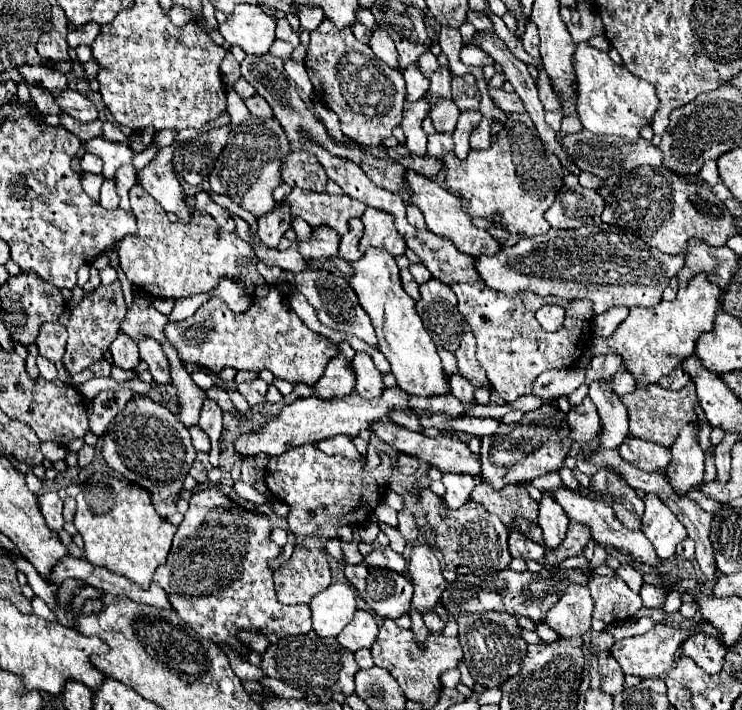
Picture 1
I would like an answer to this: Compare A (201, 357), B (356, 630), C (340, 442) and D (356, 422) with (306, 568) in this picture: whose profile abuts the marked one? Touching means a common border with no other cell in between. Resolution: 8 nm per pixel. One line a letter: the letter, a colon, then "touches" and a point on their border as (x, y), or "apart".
A: apart
B: apart
C: touches (336, 454)
D: touches (294, 448)

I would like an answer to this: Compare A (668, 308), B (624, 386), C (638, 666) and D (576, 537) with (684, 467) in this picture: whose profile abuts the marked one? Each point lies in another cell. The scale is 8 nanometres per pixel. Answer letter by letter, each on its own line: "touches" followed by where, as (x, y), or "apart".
A: apart
B: apart
C: apart
D: apart

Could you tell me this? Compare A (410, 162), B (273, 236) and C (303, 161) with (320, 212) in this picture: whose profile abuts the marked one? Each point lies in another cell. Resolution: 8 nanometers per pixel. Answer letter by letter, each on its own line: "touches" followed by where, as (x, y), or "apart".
A: apart
B: touches (288, 209)
C: touches (311, 190)

